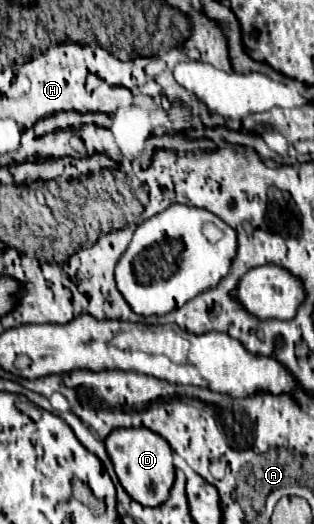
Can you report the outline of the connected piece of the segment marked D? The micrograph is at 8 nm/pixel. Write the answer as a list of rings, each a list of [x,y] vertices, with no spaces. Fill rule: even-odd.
[[[124,428],[124,430],[112,430],[112,434],[106,438],[106,450],[114,464],[116,476],[124,490],[142,506],[162,506],[168,496],[170,488],[174,484],[174,462],[172,462],[172,448],[170,444],[156,432],[148,428]],[[152,484],[156,484],[156,490],[152,490]]]

